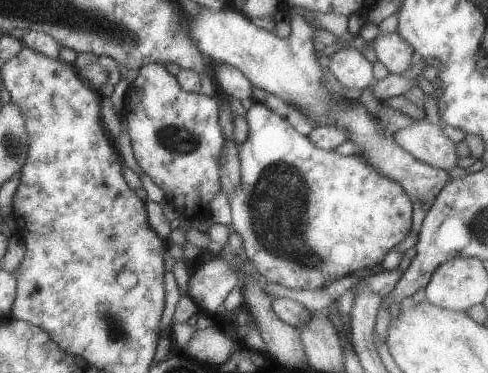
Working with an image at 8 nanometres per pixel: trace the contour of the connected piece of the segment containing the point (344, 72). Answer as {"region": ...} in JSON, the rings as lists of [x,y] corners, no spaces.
{"region":[[[341,49],[327,59],[331,72],[347,89],[362,92],[376,81],[374,64],[369,62],[359,50]]]}

